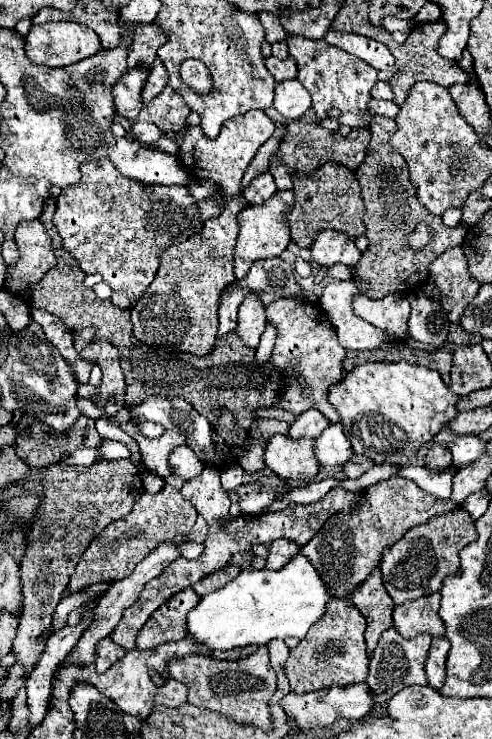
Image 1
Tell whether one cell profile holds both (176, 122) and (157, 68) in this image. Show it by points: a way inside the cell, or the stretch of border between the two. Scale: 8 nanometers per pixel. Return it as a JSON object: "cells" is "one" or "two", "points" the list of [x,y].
{"cells":"two","points":[[146,105],[149,101],[151,101],[151,99],[157,97],[157,95],[159,95],[159,93],[161,93],[161,91],[167,86]]}

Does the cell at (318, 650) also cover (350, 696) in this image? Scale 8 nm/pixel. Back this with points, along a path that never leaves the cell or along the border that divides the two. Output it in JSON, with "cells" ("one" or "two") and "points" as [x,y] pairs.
{"cells":"two","points":[[291,692],[297,695],[304,695],[305,693],[327,689],[327,687],[348,687],[355,683],[365,682]]}

